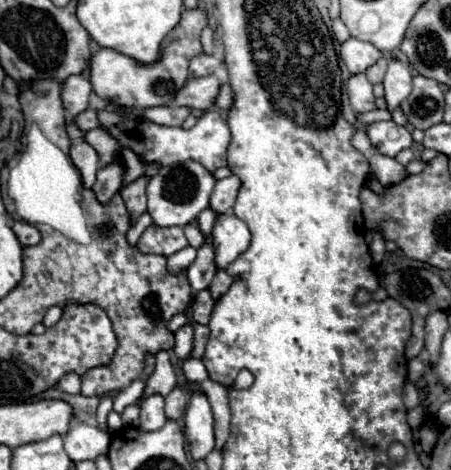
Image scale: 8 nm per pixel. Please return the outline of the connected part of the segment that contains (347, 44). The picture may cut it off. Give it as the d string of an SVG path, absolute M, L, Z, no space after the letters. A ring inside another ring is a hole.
M349 38L341 44L341 58L351 74L361 74L381 58L381 52L369 42Z

